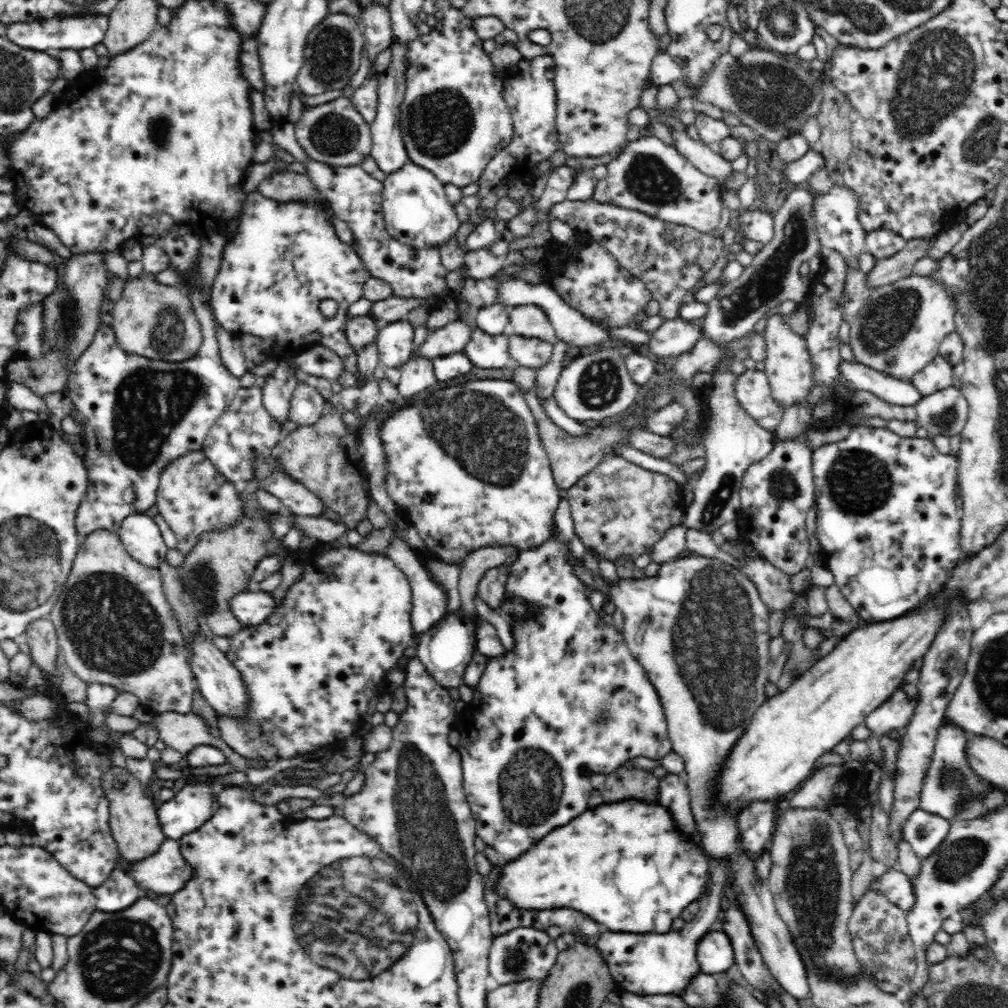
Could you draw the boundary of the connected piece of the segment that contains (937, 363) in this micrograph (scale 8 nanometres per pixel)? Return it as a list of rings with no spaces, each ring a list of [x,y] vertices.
[[[938,355],[935,360],[932,360],[931,364],[918,372],[911,382],[919,390],[921,397],[926,397],[952,386],[953,371],[954,366]]]

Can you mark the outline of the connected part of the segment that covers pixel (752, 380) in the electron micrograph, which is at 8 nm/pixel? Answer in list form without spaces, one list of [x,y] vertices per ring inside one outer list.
[[[747,370],[738,376],[735,384],[736,401],[758,426],[774,433],[785,412],[780,403],[772,399],[766,372]]]

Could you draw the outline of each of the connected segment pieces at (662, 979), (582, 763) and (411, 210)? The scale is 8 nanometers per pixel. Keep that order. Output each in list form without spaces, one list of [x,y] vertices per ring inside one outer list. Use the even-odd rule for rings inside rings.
[[[721,860],[709,862],[710,878],[705,893],[699,898],[699,912],[690,922],[685,922],[678,932],[603,932],[597,941],[601,957],[608,965],[616,984],[635,995],[678,995],[696,973],[701,972],[696,957],[698,941],[708,934],[710,926],[720,914],[720,899],[724,896],[725,881],[728,880],[730,863]]]
[[[562,498],[554,514],[554,534],[548,538],[544,544],[536,548],[520,551],[506,566],[503,567],[502,573],[506,572],[506,588],[504,588],[504,599],[520,599],[526,605],[530,605],[529,612],[518,619],[512,618],[510,624],[511,633],[515,641],[515,647],[507,651],[504,656],[489,657],[486,668],[478,682],[473,687],[473,698],[467,704],[462,712],[457,715],[453,728],[459,732],[459,742],[455,746],[461,754],[461,765],[463,772],[463,789],[470,804],[474,821],[476,822],[476,832],[478,838],[484,840],[484,843],[496,850],[504,862],[518,858],[522,852],[526,852],[530,846],[534,846],[538,840],[542,840],[552,828],[564,826],[572,822],[576,816],[588,810],[588,796],[590,796],[590,776],[592,774],[610,774],[626,761],[630,761],[636,756],[644,756],[652,760],[660,760],[673,751],[673,742],[668,736],[668,725],[655,686],[648,678],[643,666],[636,660],[636,657],[630,652],[626,644],[623,633],[616,631],[612,625],[606,625],[602,620],[602,613],[596,613],[588,597],[586,597],[585,584],[573,573],[571,564],[569,564],[570,550],[568,544],[575,534],[574,521],[571,515],[569,502]],[[552,774],[552,782],[544,782],[544,778]]]
[[[411,160],[400,170],[388,174],[383,182],[382,210],[389,235],[418,250],[441,248],[450,242],[456,236],[461,222],[447,199],[444,185],[432,172],[416,166]]]

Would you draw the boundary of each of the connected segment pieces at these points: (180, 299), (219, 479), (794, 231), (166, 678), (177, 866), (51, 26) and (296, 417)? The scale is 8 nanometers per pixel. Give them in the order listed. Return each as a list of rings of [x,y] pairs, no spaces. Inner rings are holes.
[[[144,272],[138,278],[129,278],[125,281],[121,298],[112,303],[110,307],[111,315],[113,316],[111,327],[114,330],[116,341],[118,341],[118,347],[124,353],[144,356],[148,359],[170,362],[176,365],[181,361],[186,361],[196,356],[203,344],[203,333],[200,323],[194,314],[192,301],[186,295],[184,288],[160,284],[152,273],[147,274]]]
[[[201,450],[189,452],[168,464],[160,476],[155,502],[158,512],[177,538],[176,550],[185,557],[198,544],[200,536],[210,530],[224,530],[236,524],[244,514],[244,501]]]
[[[811,188],[794,189],[786,196],[773,217],[773,237],[760,252],[753,254],[752,262],[750,266],[744,267],[742,276],[723,285],[707,304],[706,313],[699,317],[704,337],[717,344],[730,344],[752,332],[754,324],[782,302],[792,300],[798,305],[807,302],[807,295],[814,282],[810,277],[801,277],[798,270],[803,262],[808,262],[818,252],[824,252],[811,215],[812,203],[817,196]]]
[[[100,528],[84,536],[62,594],[57,596],[48,619],[55,626],[64,662],[78,678],[87,683],[109,684],[119,691],[130,692],[138,697],[142,707],[154,715],[191,712],[196,682],[188,663],[181,626],[163,593],[160,571],[134,560],[124,548],[118,533]]]
[[[167,839],[163,843],[157,854],[150,856],[148,859],[134,862],[132,872],[128,876],[132,876],[142,890],[152,891],[158,896],[174,895],[193,878],[190,864],[185,862],[184,856],[180,851],[179,841],[171,839]]]
[[[108,15],[85,17],[55,16],[43,21],[15,22],[7,26],[6,39],[25,49],[55,53],[61,50],[93,48],[104,40],[108,28]]]
[[[296,385],[290,402],[290,419],[298,426],[313,425],[323,416],[328,402],[312,386]]]

